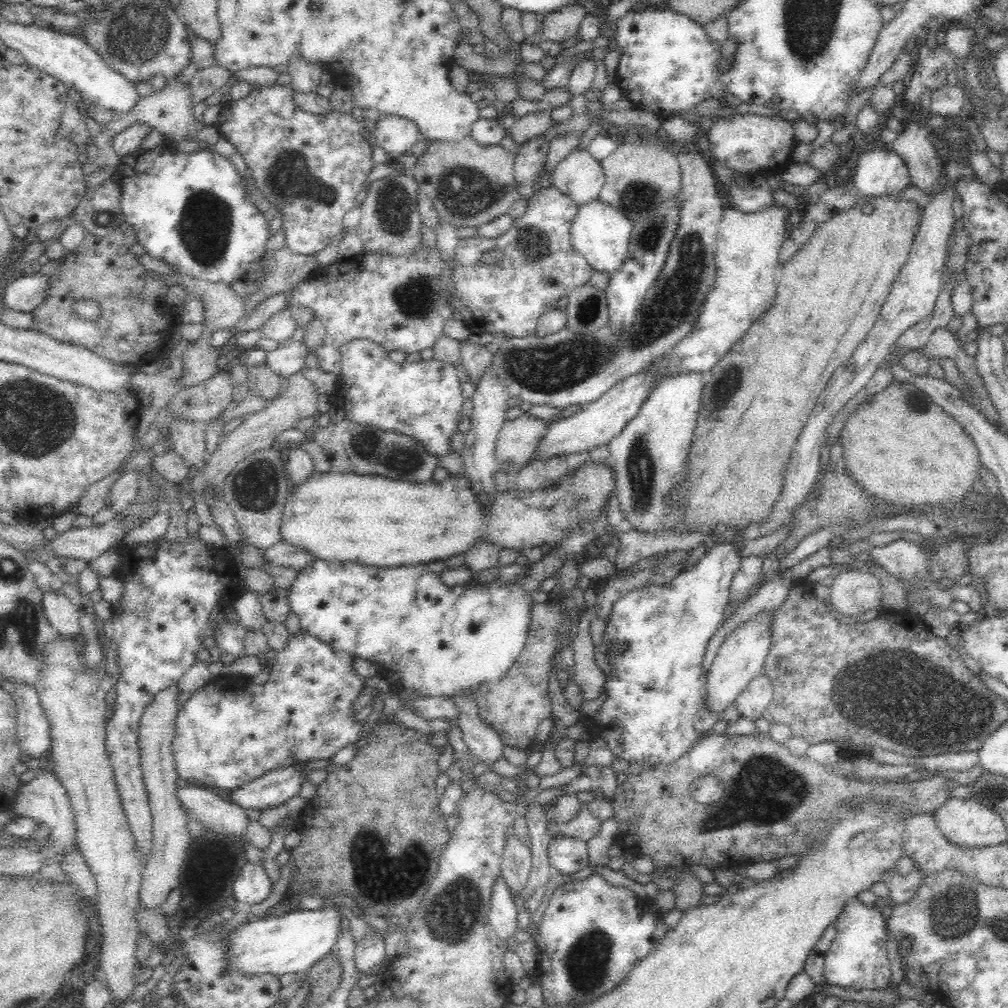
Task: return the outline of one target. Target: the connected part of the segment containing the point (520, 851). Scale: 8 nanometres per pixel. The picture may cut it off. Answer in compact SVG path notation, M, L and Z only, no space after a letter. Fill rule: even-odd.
M514 832L508 833L501 862L501 876L513 896L516 896L518 892L523 892L530 870L531 847L520 841Z

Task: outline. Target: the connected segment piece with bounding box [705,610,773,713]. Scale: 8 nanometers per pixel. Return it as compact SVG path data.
M764 610L752 620L742 622L738 628L734 628L728 638L724 640L718 649L716 659L707 672L707 684L705 685L705 704L710 711L722 713L729 708L732 702L749 686L750 682L764 675L764 664L768 649L770 649L770 623L773 619L772 610Z

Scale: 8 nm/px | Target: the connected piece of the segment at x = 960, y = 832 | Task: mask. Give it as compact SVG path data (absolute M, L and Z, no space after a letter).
M950 798L932 813L940 832L948 838L950 843L959 847L980 848L1007 842L1007 826L1003 818L980 801L972 798L964 798L963 800Z

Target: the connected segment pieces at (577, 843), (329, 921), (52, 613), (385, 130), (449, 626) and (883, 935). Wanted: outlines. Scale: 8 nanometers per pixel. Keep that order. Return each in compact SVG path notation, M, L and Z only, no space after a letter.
M554 835L547 851L553 870L564 874L573 874L590 863L586 841L571 836Z
M327 907L322 910L300 908L267 919L254 917L228 936L225 942L229 956L227 964L229 968L241 970L249 976L260 976L268 972L274 976L284 976L290 972L304 974L317 960L336 949L336 942L341 938L340 918L343 915L340 908Z
M61 591L44 592L42 596L44 615L58 634L64 637L75 637L81 633L79 614L72 601Z
M380 114L380 118L375 124L375 133L371 135L373 143L380 148L384 148L387 158L396 158L404 156L410 152L410 149L421 139L421 132L415 122L408 120L403 116L394 116L393 114Z
M581 522L579 527L571 530L569 537L566 537L559 547L553 548L551 553L542 555L542 558L537 563L530 563L525 566L527 575L520 577L519 579L510 581L494 581L492 583L482 583L482 585L476 582L468 582L464 585L456 585L453 587L446 586L442 579L433 572L427 570L425 565L402 565L392 568L384 568L378 566L368 566L353 562L338 562L330 560L316 559L312 564L308 564L306 568L299 571L296 580L292 583L292 586L287 589L288 602L290 603L291 612L294 612L299 618L299 625L301 631L309 632L312 636L320 638L325 644L332 646L332 648L342 651L344 653L352 654L352 656L364 660L372 661L380 666L380 671L391 673L398 681L399 685L396 685L397 690L408 689L420 693L420 697L448 697L452 699L455 695L466 693L471 689L477 690L481 685L487 683L494 683L500 681L505 673L508 672L509 668L512 667L516 660L520 657L523 652L524 646L526 645L526 638L528 634L528 626L530 626L530 608L534 601L532 600L532 594L539 590L539 586L546 579L554 575L556 570L564 564L566 558L573 558L576 554L580 554L584 550L586 544L596 541L596 535L592 523Z
M858 899L849 900L843 906L834 922L836 937L824 952L824 979L828 984L852 990L881 989L891 984L890 961L886 951L886 941L890 935L880 911Z

